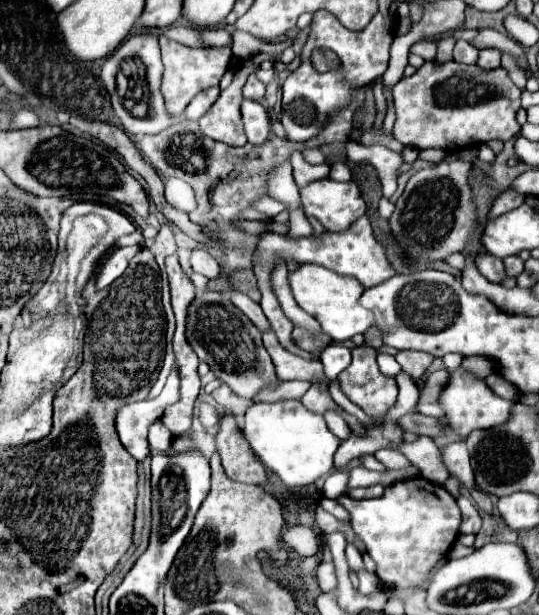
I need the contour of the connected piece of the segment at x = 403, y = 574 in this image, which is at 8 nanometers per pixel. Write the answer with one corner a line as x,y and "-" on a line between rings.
422,476
386,486
384,494
368,500
340,496
342,506
352,514
352,530
364,542
376,562
376,574
386,588
414,588
426,584
430,572
446,560
460,534
460,508
444,486

